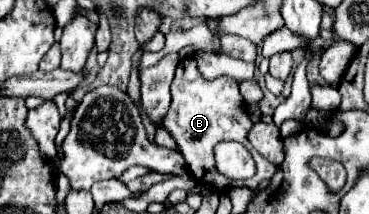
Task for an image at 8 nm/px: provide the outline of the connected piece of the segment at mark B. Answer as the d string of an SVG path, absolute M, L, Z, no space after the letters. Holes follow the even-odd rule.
M185 58L179 62L177 72L175 72L175 80L171 84L171 106L167 116L163 118L161 126L167 128L171 132L171 136L175 138L179 152L183 154L187 168L191 172L191 176L209 188L215 188L219 192L227 192L229 188L235 186L245 186L245 188L257 188L263 180L269 180L277 166L273 166L271 162L267 162L265 158L261 158L257 154L257 150L249 144L247 134L253 126L247 108L245 108L245 100L239 94L237 82L229 76L221 76L215 80L205 80L199 76L199 70L195 66L193 58ZM221 140L237 140L241 142L247 150L251 150L251 154L255 154L255 164L257 164L257 174L249 180L227 180L221 174L217 174L215 170L215 160L213 160L213 146Z

